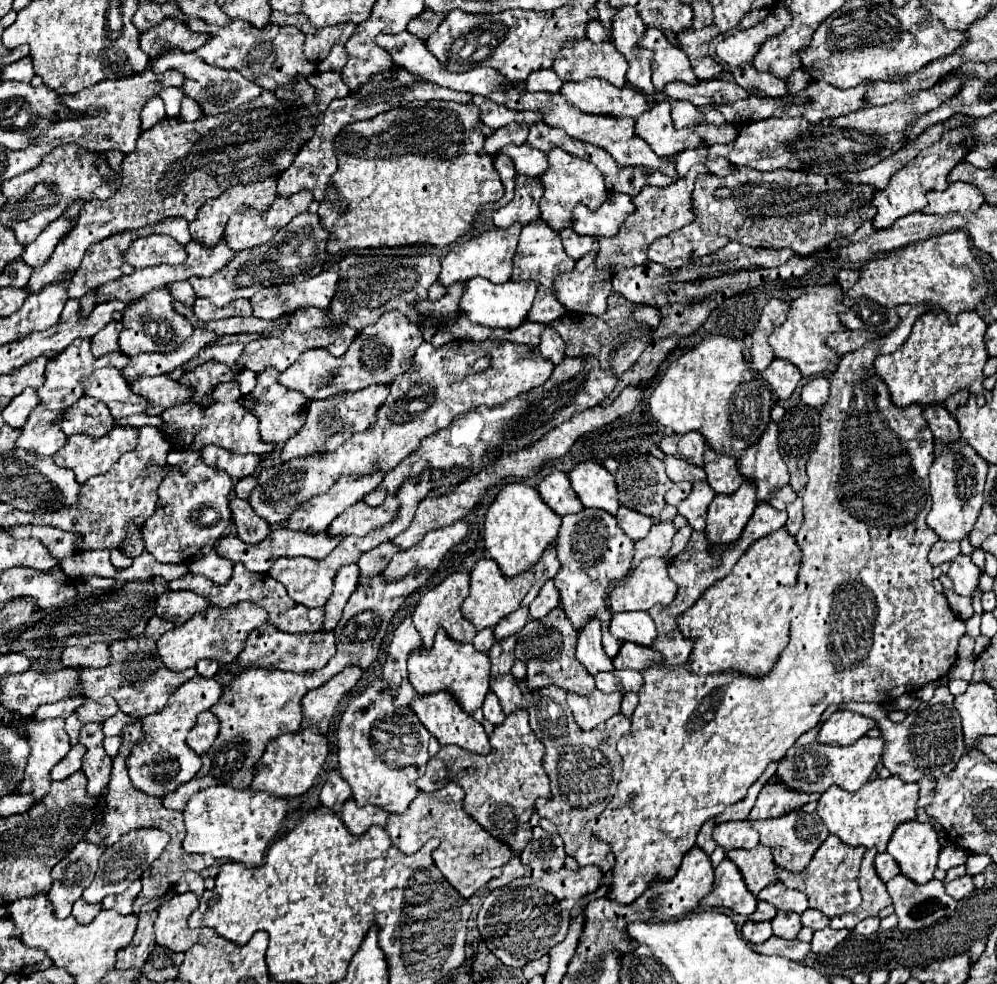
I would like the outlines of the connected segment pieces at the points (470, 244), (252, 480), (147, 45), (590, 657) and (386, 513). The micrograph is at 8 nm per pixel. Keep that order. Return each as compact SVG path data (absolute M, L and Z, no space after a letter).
M510 226L506 230L496 228L496 230L490 230L490 232L478 234L476 238L472 238L468 242L454 244L450 248L450 252L446 254L446 258L442 260L442 272L440 272L438 280L444 286L450 286L450 284L460 282L460 280L476 278L476 276L488 278L494 284L500 284L500 282L510 280L510 274L512 274L512 258L516 254L520 230L522 230L522 226Z
M246 476L246 478L240 478L238 482L236 482L236 486L234 486L234 494L238 496L238 498L242 498L242 500L248 500L250 498L250 494L252 494L252 490L254 490L254 486L256 486L256 476Z
M164 20L162 24L142 32L142 50L150 54L150 58L158 56L158 50L162 46L179 48L183 52L194 52L200 48L210 36L190 32L184 22L176 20Z
M594 618L586 624L584 630L580 630L578 634L578 644L576 644L576 658L580 664L584 664L584 668L596 676L598 672L612 672L612 660L606 658L604 650L602 650L602 632L600 632L600 622Z
M388 496L378 508L358 502L344 510L340 518L330 524L328 532L330 536L366 536L372 530L394 522L394 518L398 518L398 498L394 496Z

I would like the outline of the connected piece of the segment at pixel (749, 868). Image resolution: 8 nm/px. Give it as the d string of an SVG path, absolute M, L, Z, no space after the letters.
M758 846L754 850L732 850L726 856L738 866L752 896L758 896L770 882L778 882L778 866L766 846Z

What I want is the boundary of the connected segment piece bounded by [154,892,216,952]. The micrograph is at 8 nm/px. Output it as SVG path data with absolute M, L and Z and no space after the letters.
M192 892L178 894L168 904L162 904L154 922L156 942L170 952L186 952L194 944L210 942L216 936L212 928L188 928L188 918L194 908L198 908L198 898Z

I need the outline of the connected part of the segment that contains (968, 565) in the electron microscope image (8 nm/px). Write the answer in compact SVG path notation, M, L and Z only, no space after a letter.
M960 554L952 560L952 568L948 570L948 578L952 580L954 592L958 596L972 596L972 592L976 590L978 578L980 578L980 568L974 566L970 556Z

